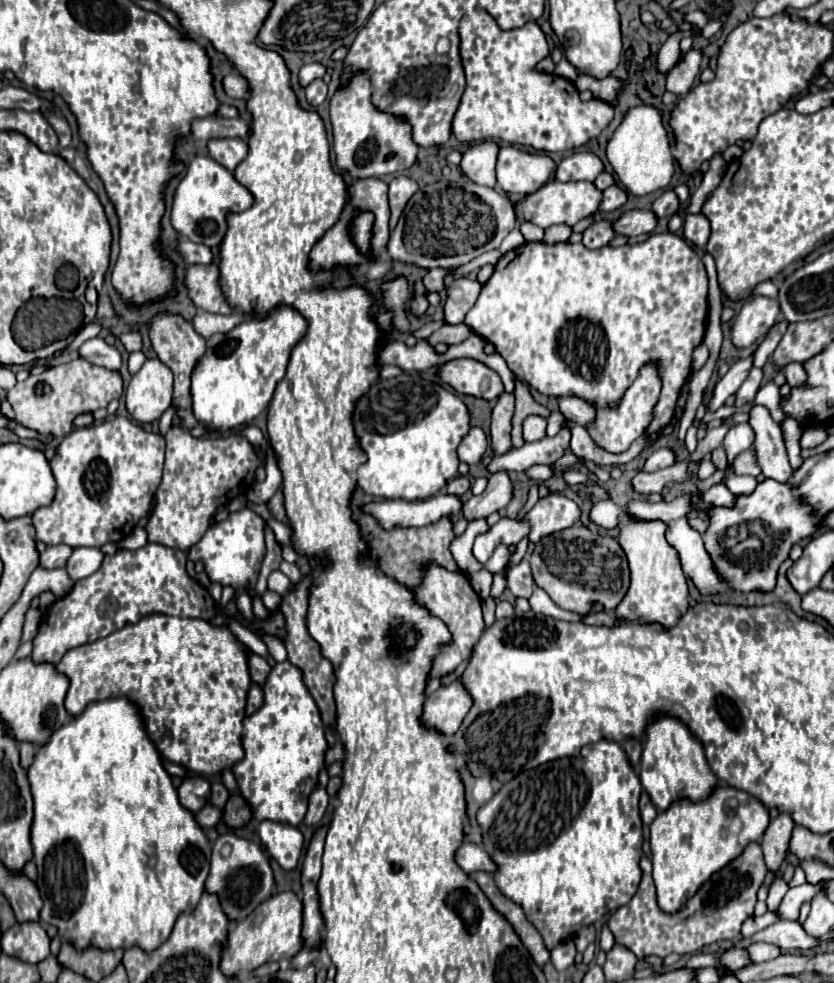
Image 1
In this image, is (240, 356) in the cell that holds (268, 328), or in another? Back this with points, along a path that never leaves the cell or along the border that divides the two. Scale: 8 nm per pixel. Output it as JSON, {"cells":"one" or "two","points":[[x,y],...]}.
{"cells":"one","points":[[263,344],[254,359]]}

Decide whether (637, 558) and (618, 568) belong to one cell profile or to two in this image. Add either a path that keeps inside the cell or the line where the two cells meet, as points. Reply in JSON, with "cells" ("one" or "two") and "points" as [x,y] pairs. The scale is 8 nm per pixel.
{"cells":"two","points":[[614,614],[620,602],[628,593],[631,582],[630,567],[626,553],[616,538]]}

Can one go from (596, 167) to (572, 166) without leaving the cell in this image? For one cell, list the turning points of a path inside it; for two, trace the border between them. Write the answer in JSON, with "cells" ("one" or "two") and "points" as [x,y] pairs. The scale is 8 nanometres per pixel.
{"cells":"one","points":[[574,172]]}

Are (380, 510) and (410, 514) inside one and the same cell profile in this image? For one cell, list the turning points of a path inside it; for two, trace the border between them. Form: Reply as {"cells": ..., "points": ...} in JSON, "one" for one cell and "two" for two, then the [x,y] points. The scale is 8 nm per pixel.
{"cells":"one","points":[[395,515]]}

